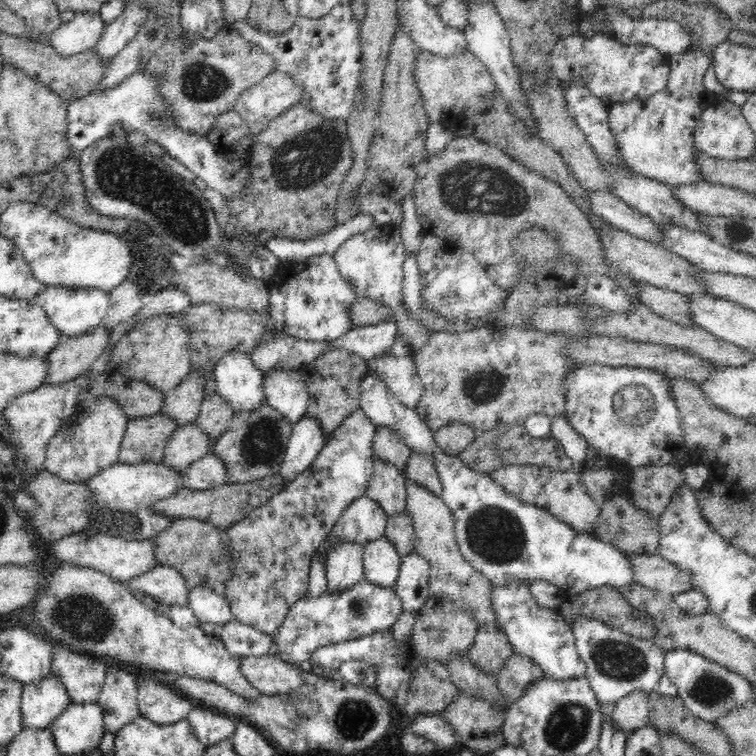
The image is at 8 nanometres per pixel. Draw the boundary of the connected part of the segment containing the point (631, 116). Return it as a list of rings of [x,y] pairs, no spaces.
[[[686,50],[670,55],[671,78],[664,90],[644,100],[609,106],[608,124],[629,170],[671,187],[706,181],[694,157],[694,132],[701,114],[710,104],[702,83],[710,65],[710,57],[703,52]]]

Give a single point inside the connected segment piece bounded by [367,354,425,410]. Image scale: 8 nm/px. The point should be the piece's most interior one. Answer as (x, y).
(399, 374)

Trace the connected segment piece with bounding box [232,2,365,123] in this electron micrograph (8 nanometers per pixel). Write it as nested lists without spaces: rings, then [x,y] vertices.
[[[349,3],[337,4],[322,18],[297,17],[294,26],[282,34],[262,32],[245,20],[238,20],[232,26],[248,43],[270,53],[278,72],[290,74],[296,83],[302,85],[302,101],[308,103],[314,113],[326,117],[331,123],[345,123],[356,110],[356,98],[362,94],[360,78],[365,65],[362,61],[360,19],[354,17]]]

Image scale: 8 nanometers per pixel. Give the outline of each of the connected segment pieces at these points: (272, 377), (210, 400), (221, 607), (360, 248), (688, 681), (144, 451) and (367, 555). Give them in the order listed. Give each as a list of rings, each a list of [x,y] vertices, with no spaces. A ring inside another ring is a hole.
[[[304,365],[296,370],[279,368],[263,374],[267,404],[292,424],[307,413],[309,406],[308,383],[301,374],[304,368]]]
[[[217,392],[210,393],[203,401],[200,413],[195,420],[196,425],[210,437],[212,446],[217,438],[227,429],[235,411]]]
[[[194,587],[188,592],[188,604],[201,623],[213,622],[218,626],[234,620],[230,603],[206,587]]]
[[[392,226],[372,227],[366,232],[355,234],[341,244],[334,254],[340,275],[355,286],[359,297],[374,300],[379,305],[388,306],[394,314],[397,335],[410,343],[413,353],[420,351],[433,338],[431,332],[420,321],[410,317],[410,312],[403,302],[403,265],[406,249],[402,241],[400,229]]]
[[[688,649],[670,650],[665,653],[665,673],[668,674],[670,680],[677,686],[677,696],[683,700],[684,706],[696,718],[701,718],[706,722],[715,722],[718,718],[722,718],[722,716],[742,708],[746,702],[752,700],[752,694],[754,694],[752,684],[747,678]]]
[[[162,413],[146,418],[130,419],[120,446],[120,463],[160,463],[165,454],[169,436],[179,426]]]
[[[386,535],[371,541],[363,546],[365,578],[380,587],[394,589],[401,565],[401,556]]]

